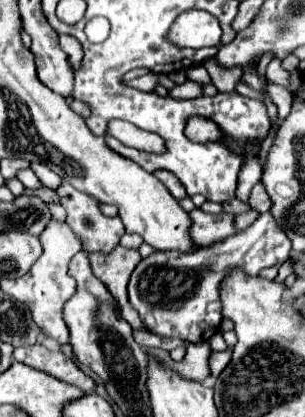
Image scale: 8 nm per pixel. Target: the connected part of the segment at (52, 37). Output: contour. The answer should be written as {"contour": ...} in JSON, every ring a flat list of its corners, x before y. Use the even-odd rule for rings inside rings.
{"contour":[[31,19,25,25,31,35,31,53,37,63,37,77,55,93,67,97,73,91,73,67,69,55,59,45,59,35,45,19]]}

